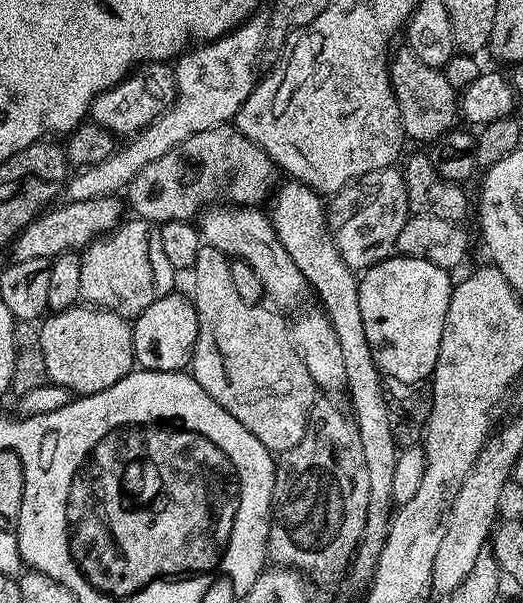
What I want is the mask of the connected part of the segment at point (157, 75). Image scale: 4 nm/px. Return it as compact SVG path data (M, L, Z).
M142 64L130 73L129 77L124 78L119 84L112 86L107 92L97 94L93 97L93 102L89 106L88 117L96 126L101 126L108 130L114 136L132 136L139 131L150 126L155 119L164 114L173 104L173 95L175 93L175 70L169 64Z

